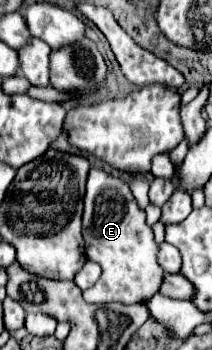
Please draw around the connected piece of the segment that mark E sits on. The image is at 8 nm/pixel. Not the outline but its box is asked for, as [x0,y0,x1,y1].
[83,169,165,305]

